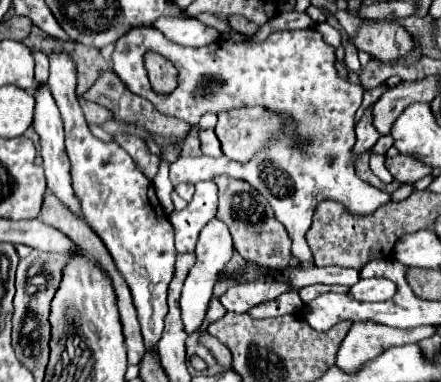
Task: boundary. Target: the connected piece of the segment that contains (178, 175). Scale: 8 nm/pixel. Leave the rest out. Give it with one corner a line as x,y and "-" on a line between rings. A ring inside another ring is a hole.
136,27
136,29
128,31
116,43
112,65
114,65
116,75
122,79
122,83
132,93
152,101
152,105
160,113
182,119
182,121
192,123
192,125
196,125
206,111
220,113
220,111
226,111
226,109
256,107
256,105
268,107
268,109
272,109
280,115
292,117
296,121
298,133
308,137
308,143
306,143
304,149
298,149
294,145
294,141
288,141
288,137
284,137
284,141
274,143
276,147
270,147
270,149
264,149
262,153
258,153
258,157
254,157
248,165
240,165
236,161
230,161
225,155
219,158
204,155
198,158
179,157
170,165
170,179
172,179
174,185
178,185
182,181
196,183
196,181
212,179
212,177
224,173
228,177
250,181
254,185
254,189
270,201
270,205
276,213
276,219
286,227
286,231
292,239
292,257
298,259
304,265
314,263
312,251
310,251
304,235
306,235
308,227
312,224
312,213
314,213
314,209
320,201
324,201
324,199
340,201
356,215
374,213
380,205
390,201
388,193
382,193
380,189
360,181
354,173
352,153
350,153
352,141
356,141
354,139
354,115
356,115
356,111
362,103
364,89
361,86
349,83
347,79
338,77
337,71
334,69
334,47
326,45
322,41
322,35
316,29
298,29
298,31
272,33
262,43
256,43
256,41
246,41
246,43
218,41
218,43
210,43
210,45
204,45
204,47
184,47
184,45
172,43
170,39
166,39
164,33
160,33
152,27
-
146,51
160,53
162,57
166,57
168,61
174,63
174,67
178,69
178,87
172,95
158,95
150,89
143,61

